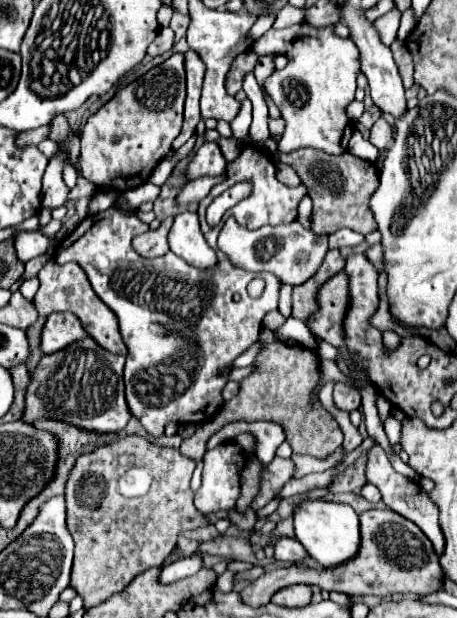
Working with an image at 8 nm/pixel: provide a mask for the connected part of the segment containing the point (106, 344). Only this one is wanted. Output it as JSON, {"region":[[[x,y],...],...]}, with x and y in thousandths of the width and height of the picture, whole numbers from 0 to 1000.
{"region":[[[112,417],[85,439],[81,448],[88,451],[88,468],[70,490],[92,513],[105,513],[109,506],[123,506],[123,503],[158,503],[179,519],[184,532],[193,532],[197,545],[206,552],[214,552],[214,558],[223,558],[228,565],[236,565],[241,571],[254,571],[254,574],[280,571],[280,561],[271,558],[267,542],[263,542],[258,513],[249,513],[245,500],[236,500],[236,494],[228,494],[228,487],[219,487],[219,481],[197,464],[188,442],[166,426],[123,429],[118,417]]]}

